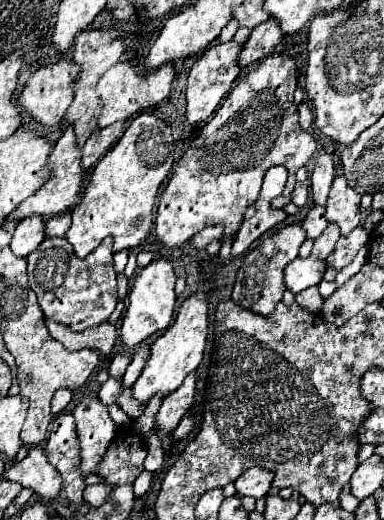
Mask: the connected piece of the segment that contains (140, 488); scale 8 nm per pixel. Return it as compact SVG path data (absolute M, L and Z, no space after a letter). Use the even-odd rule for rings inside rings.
M144 470L144 472L134 480L134 494L136 494L136 496L142 496L144 492L148 492L150 480L152 480L152 474Z

